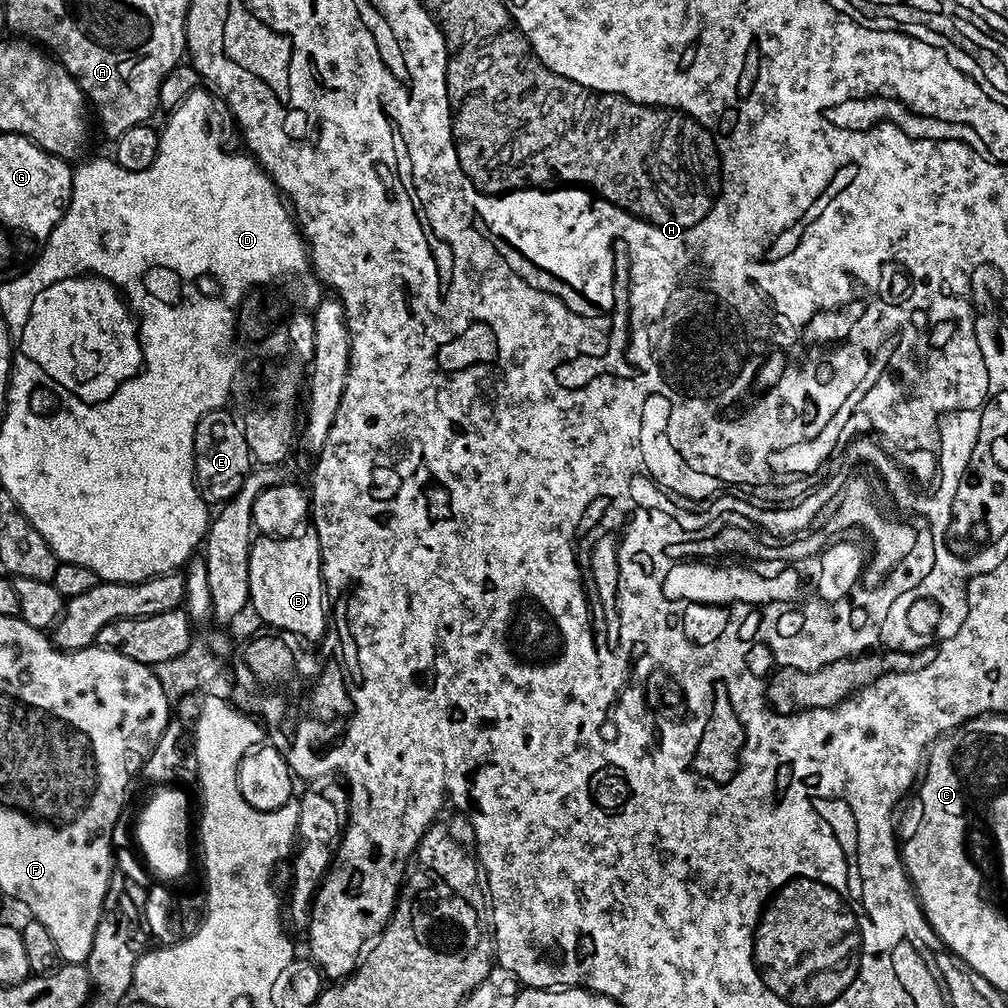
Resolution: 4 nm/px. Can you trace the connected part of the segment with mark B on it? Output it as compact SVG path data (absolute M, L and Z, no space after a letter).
M308 530L308 532L301 531L299 534L290 535L276 539L263 535L257 535L252 542L252 549L250 550L250 590L248 591L248 599L250 601L251 611L256 611L266 623L269 624L269 629L279 630L280 632L292 632L299 636L301 641L308 642L308 640L316 640L325 635L326 627L324 628L324 620L326 624L326 589L324 586L324 573L322 571L322 561L320 559L320 539L315 534L315 531Z

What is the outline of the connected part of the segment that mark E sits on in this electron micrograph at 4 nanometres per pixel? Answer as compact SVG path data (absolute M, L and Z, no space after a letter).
M216 409L208 411L199 419L195 426L194 434L194 456L195 476L200 485L201 496L204 502L210 506L218 506L227 500L232 499L240 492L254 464L253 457L246 442L245 434L239 419L228 412L229 409Z

